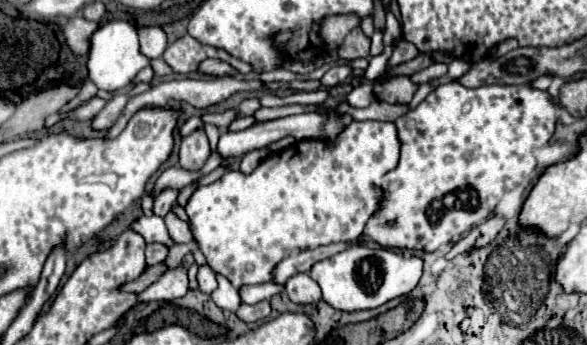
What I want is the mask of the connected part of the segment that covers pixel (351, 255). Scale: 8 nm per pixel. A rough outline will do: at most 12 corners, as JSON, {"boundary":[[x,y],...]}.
{"boundary":[[354,244],[308,274],[342,312],[408,294],[422,260]]}

